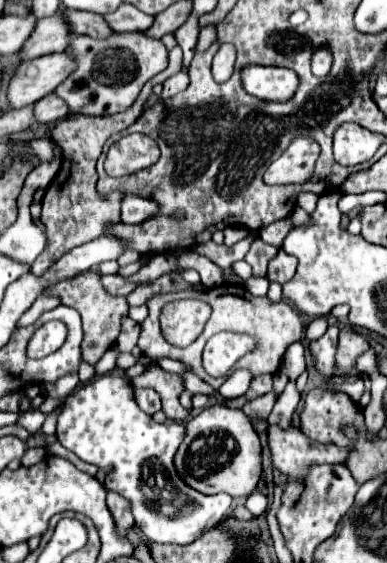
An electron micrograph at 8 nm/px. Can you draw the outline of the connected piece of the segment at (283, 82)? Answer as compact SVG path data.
M244 66L242 86L260 100L282 102L292 98L298 88L298 76L288 68L276 66Z

